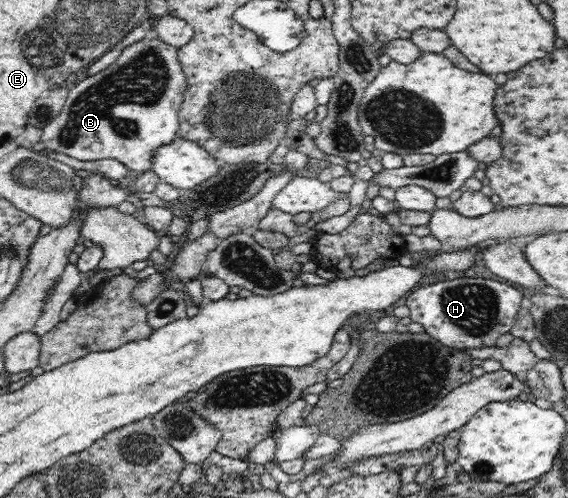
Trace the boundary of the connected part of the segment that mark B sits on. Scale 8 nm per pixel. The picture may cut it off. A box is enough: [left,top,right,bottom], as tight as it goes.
[41,37,187,175]

